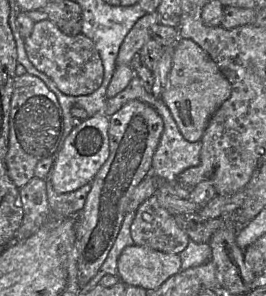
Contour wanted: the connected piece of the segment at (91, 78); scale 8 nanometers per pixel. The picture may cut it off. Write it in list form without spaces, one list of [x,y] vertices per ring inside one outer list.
[[[49,19],[35,22],[31,34],[24,39],[28,59],[33,66],[49,77],[64,94],[89,95],[103,81],[104,67],[94,42],[83,34],[66,35]]]

